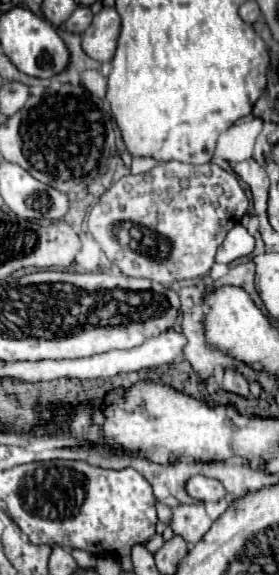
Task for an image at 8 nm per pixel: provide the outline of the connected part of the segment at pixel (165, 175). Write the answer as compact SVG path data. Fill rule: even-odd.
M170 160L160 162L150 172L128 174L114 182L92 206L88 214L88 230L108 260L124 274L170 284L176 280L204 278L214 264L216 248L222 244L226 232L240 222L246 210L248 198L232 172L222 170L214 162L194 166Z

